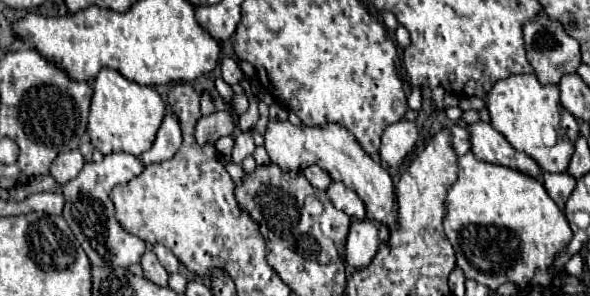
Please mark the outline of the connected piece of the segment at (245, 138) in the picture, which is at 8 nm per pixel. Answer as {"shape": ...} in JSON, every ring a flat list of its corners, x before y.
{"shape":[[239,131,235,137,235,147,233,147,233,163,241,163,247,155,253,155,255,143,251,137,251,131]]}

